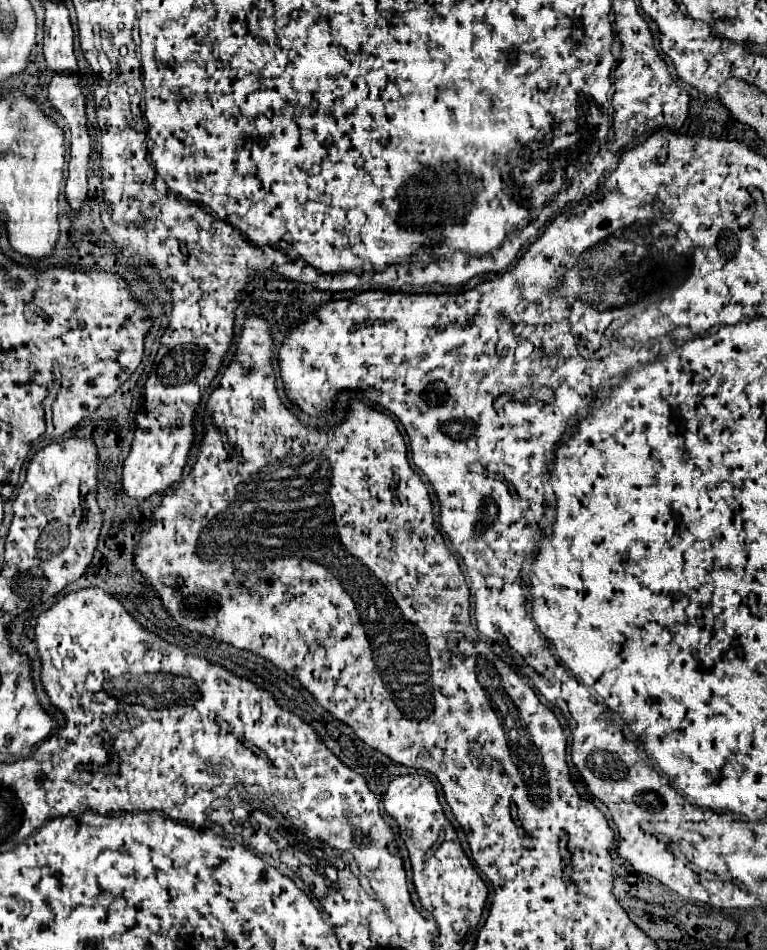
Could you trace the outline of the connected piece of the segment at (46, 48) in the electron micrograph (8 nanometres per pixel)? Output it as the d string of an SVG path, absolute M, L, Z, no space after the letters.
M63 2L45 4L43 52L47 66L55 74L65 76L77 74L77 60L73 54L73 28L69 22L69 12Z

